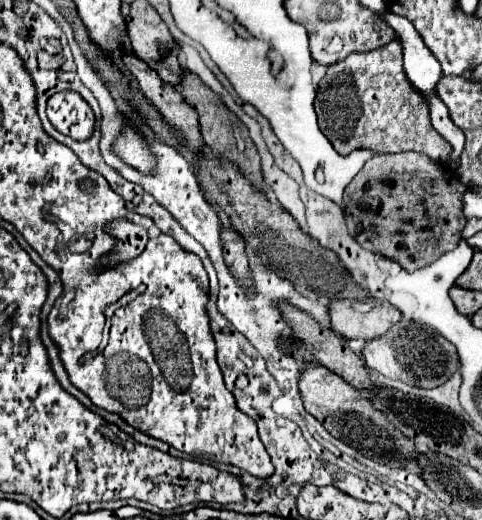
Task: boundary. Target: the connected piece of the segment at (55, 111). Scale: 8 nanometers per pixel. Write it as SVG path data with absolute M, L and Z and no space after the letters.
M57 92L51 96L47 102L47 116L61 134L75 140L85 140L93 132L95 116L77 92Z

